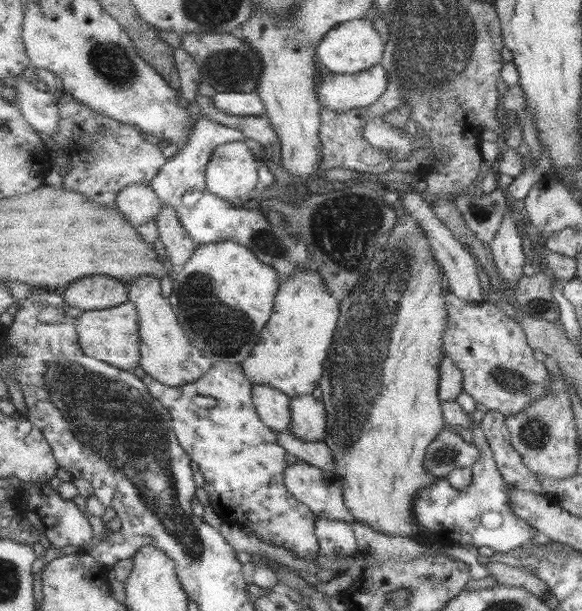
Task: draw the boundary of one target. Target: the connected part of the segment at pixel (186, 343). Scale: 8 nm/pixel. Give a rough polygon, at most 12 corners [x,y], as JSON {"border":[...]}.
{"border":[[162,275],[130,282],[141,366],[186,386],[214,368],[185,332]]}

